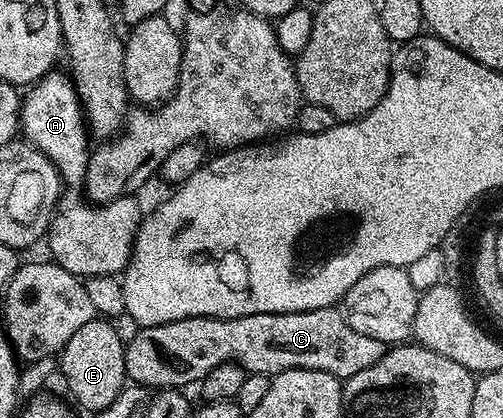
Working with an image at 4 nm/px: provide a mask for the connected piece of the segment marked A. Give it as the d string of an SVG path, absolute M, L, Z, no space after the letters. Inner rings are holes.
M50 72L24 91L21 100L20 133L43 156L47 156L61 173L68 189L57 203L57 213L49 225L47 243L52 261L82 280L120 275L133 255L133 241L141 226L143 209L136 197L120 198L95 204L83 199L82 187L91 153L91 135L87 129L85 112L73 79L68 73ZM69 186L73 190L69 190Z

